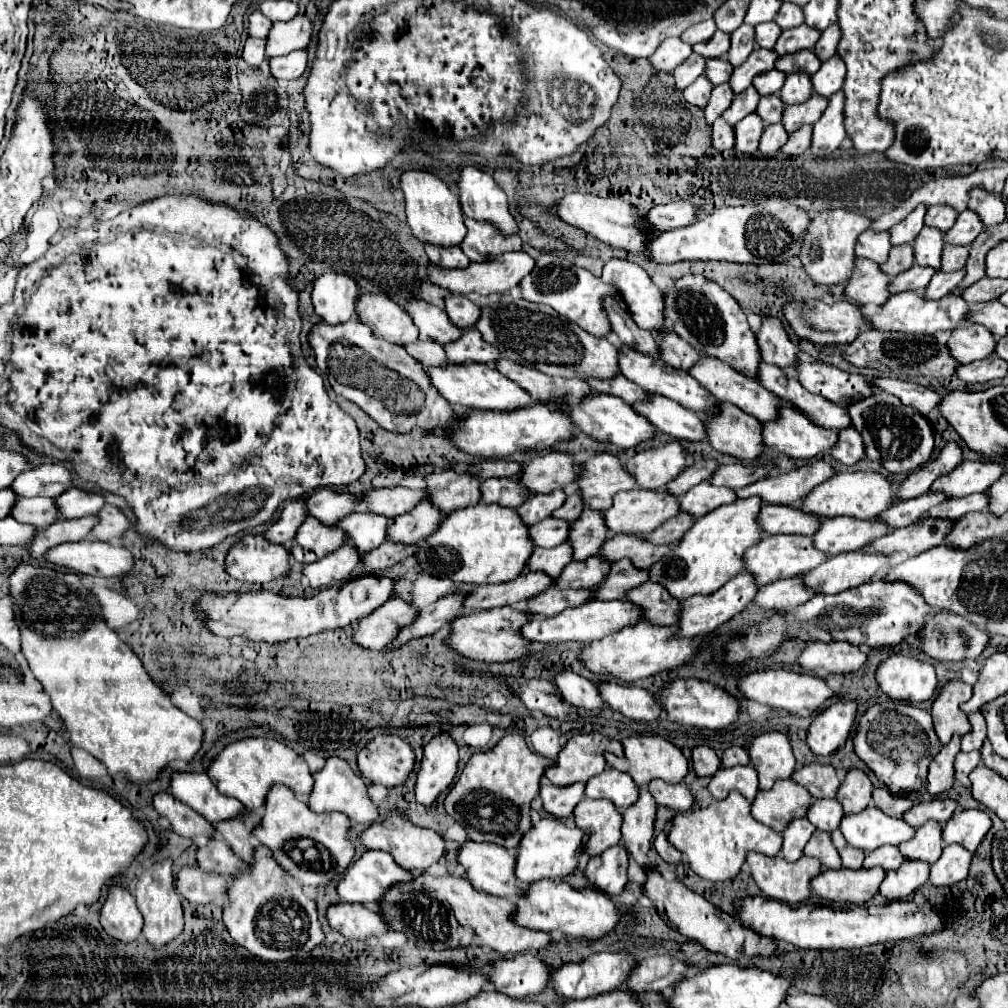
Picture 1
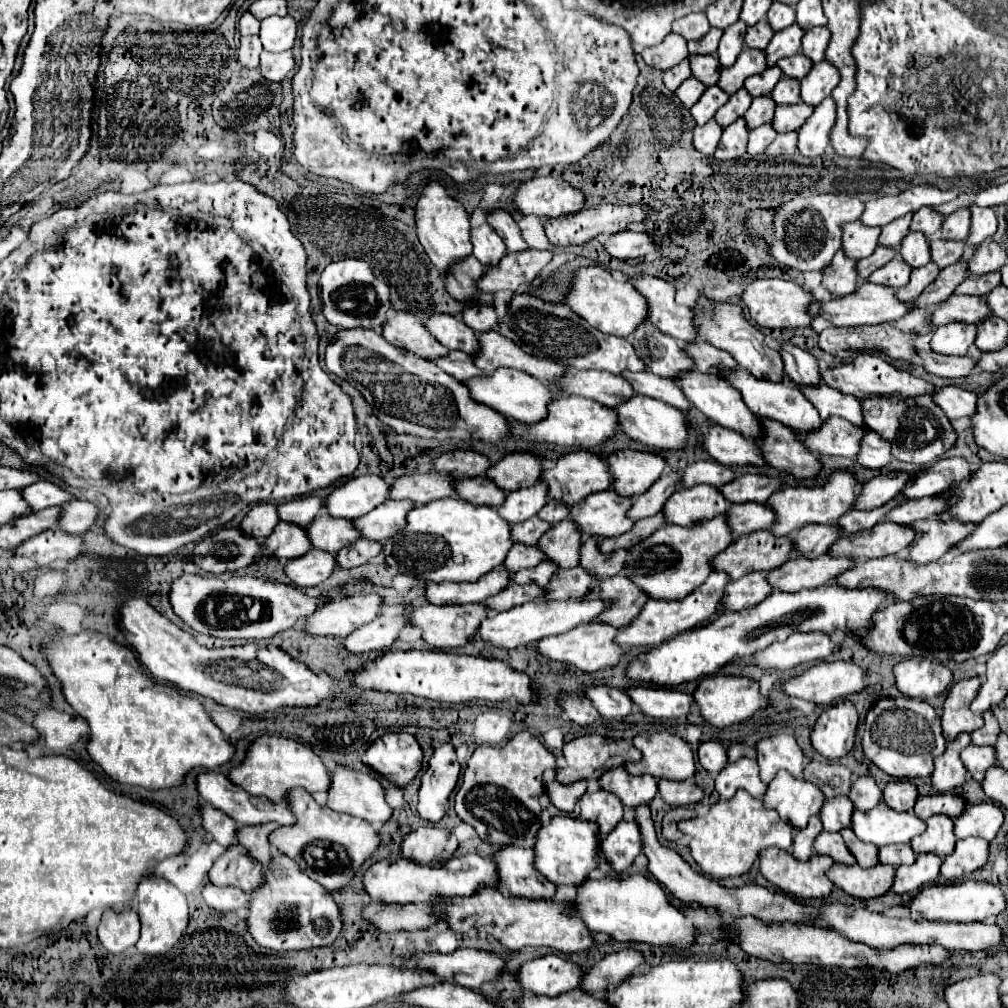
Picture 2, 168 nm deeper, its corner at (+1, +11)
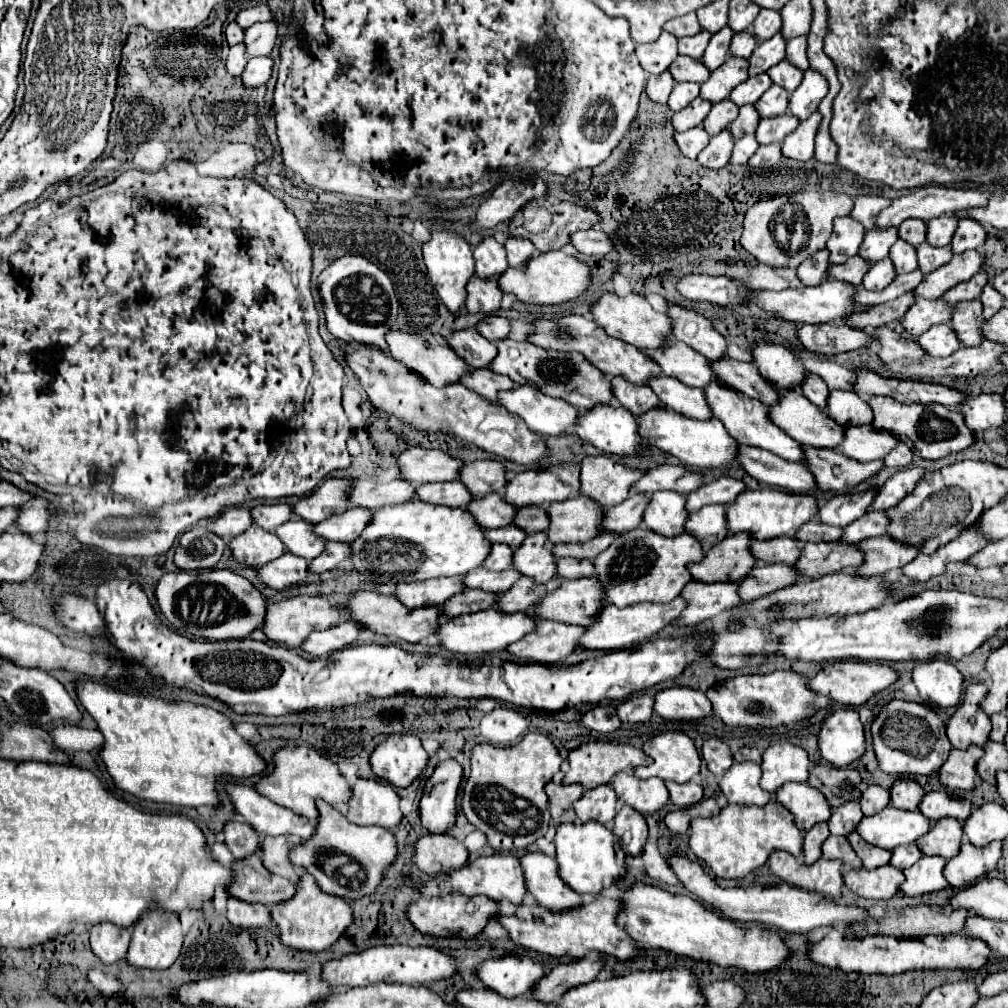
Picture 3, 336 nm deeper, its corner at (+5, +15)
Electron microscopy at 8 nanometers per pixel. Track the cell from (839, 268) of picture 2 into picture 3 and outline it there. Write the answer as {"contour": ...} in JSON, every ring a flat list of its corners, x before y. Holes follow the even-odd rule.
{"contour":[[824,248,798,266,798,276,804,286,818,286,824,280,828,280,828,270,830,270,830,252,826,252]]}

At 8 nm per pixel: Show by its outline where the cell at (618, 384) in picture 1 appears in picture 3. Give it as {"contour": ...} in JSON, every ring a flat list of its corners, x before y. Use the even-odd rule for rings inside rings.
{"contour":[[656,376,648,380,648,386,652,388,652,392,658,396,658,400,684,416,690,418,700,418,706,420,712,416,708,404,702,398,702,390,698,388,690,388,686,384,682,384,680,380,674,378,666,378,666,376]]}

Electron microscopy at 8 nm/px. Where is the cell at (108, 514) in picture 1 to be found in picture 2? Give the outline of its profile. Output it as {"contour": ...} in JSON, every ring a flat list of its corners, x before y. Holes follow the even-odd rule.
{"contour":[[70,500,60,506,58,528,66,534,84,534,96,520,96,506,84,500]]}

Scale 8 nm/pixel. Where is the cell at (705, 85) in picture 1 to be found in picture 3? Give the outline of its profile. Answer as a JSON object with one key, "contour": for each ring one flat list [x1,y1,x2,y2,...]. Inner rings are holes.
{"contour":[[676,82,674,84,674,90,668,98,668,106,678,112,682,108,686,108,696,96,700,94,700,84,694,84,694,82]]}

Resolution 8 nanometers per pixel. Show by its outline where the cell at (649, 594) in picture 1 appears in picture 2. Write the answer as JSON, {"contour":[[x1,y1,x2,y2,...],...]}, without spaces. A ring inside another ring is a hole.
{"contour":[[610,576,602,578,598,582,598,588,594,588,594,592,590,592,590,596,584,596,582,600,614,600,614,608,606,608,606,612,598,616,598,622,622,628,638,616,642,604,648,598,644,592,634,588,634,584,626,580,626,576]]}

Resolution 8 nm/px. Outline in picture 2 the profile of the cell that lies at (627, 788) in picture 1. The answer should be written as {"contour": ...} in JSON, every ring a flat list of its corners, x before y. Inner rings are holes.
{"contour":[[612,768,602,778,604,790,616,794,624,806,638,808,650,804,658,794,658,780,654,776,632,776,624,768]]}

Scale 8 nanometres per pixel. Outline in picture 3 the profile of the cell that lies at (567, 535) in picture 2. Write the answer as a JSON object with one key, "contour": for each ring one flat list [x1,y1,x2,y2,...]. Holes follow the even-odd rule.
{"contour":[[546,532,528,534,522,546,514,550,514,568,524,576,532,576,538,584,552,580,556,576,556,556,552,548,554,544]]}

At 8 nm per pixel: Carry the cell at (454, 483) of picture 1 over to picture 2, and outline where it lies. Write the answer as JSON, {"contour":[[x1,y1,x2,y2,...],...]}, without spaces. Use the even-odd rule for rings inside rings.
{"contour":[[426,472,426,474,408,474,394,480,390,486,390,500,412,500,416,506,428,504,432,500,454,496,452,478,438,474,438,472]]}

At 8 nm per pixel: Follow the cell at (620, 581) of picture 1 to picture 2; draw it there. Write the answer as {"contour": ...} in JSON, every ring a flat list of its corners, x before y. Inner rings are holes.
{"contour":[[580,566,560,570,558,574,554,574,554,580,546,584,544,600,570,600,570,598,580,600,588,594,588,588,594,584,596,580]]}

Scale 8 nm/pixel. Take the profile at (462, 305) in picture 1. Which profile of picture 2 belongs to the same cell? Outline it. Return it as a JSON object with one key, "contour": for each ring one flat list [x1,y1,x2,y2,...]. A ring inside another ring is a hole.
{"contour":[[468,304,466,310,462,312,462,320,476,332,488,332,488,330,496,330,498,326,498,316,494,312,494,308,486,306,486,304]]}

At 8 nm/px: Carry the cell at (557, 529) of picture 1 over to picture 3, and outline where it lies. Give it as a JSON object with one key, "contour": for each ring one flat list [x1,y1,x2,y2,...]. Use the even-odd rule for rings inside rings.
{"contour":[[508,524,508,526,502,526,502,528,488,530,490,542,504,542,504,544,510,544,510,548,514,548,514,550,522,544,524,538,526,538,526,532,516,524]]}

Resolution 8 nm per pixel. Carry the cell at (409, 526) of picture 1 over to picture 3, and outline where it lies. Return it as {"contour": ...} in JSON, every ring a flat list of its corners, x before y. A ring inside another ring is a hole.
{"contour":[[348,508,344,514,334,514,320,524,316,524,314,532,318,536,326,536,326,540,338,540,338,542,354,542,366,526,372,522,372,510,368,508]]}

